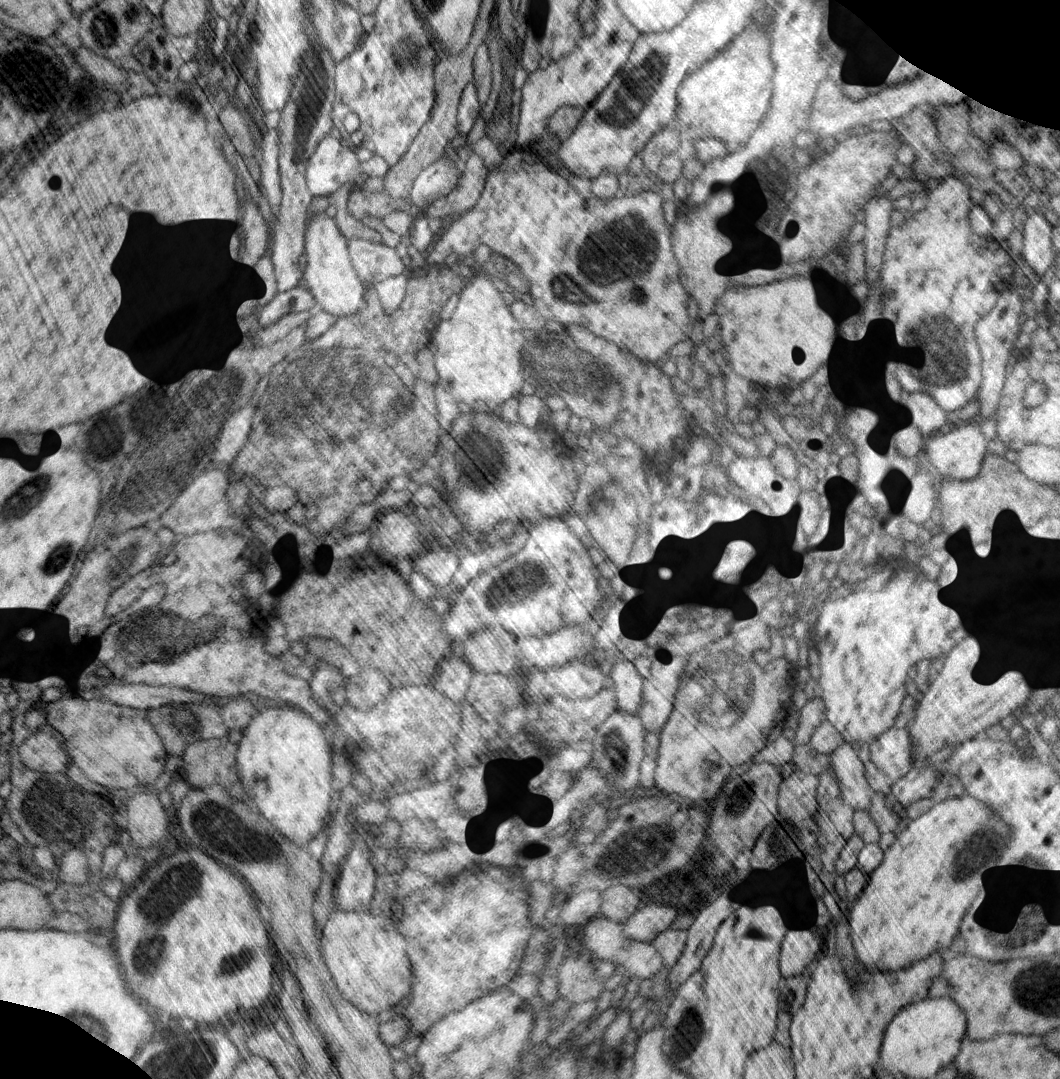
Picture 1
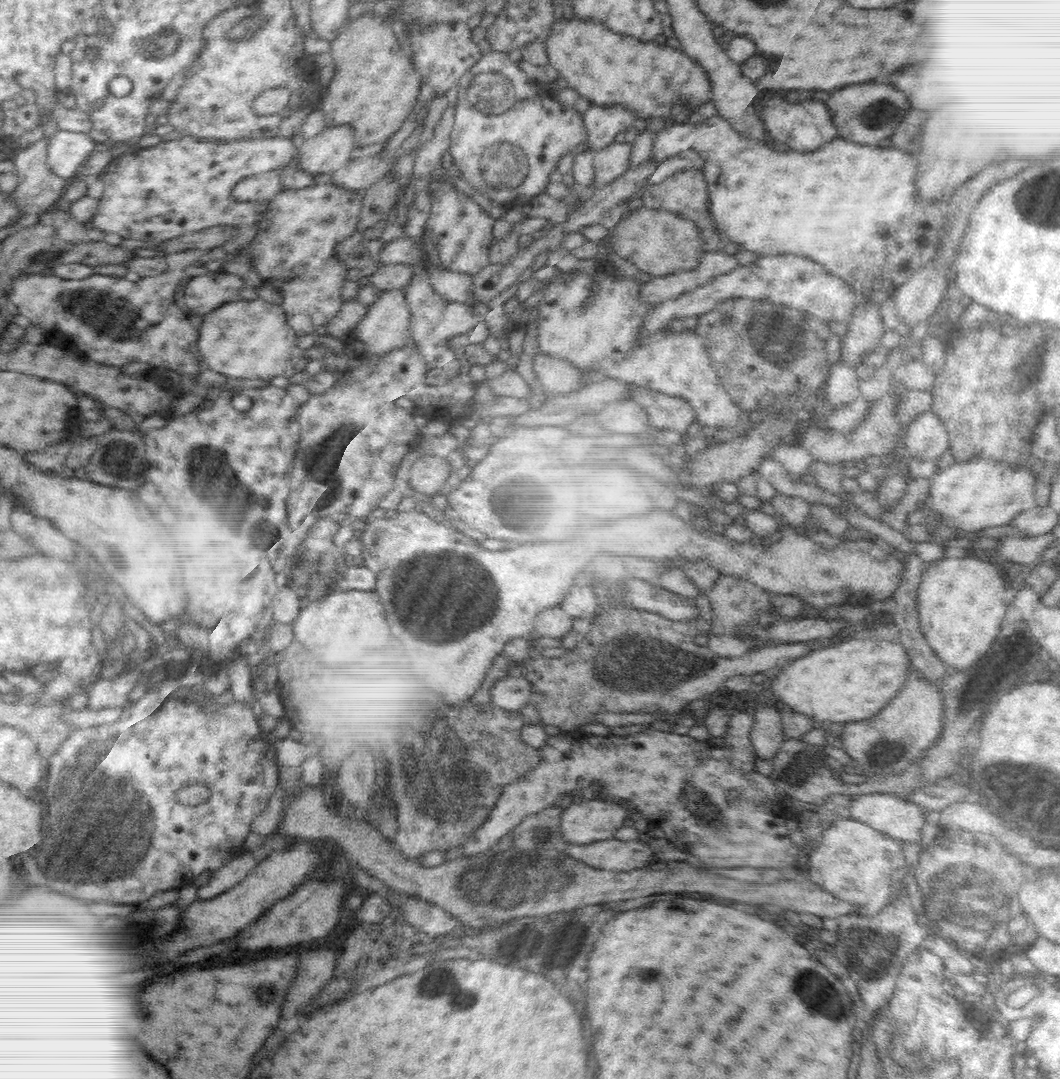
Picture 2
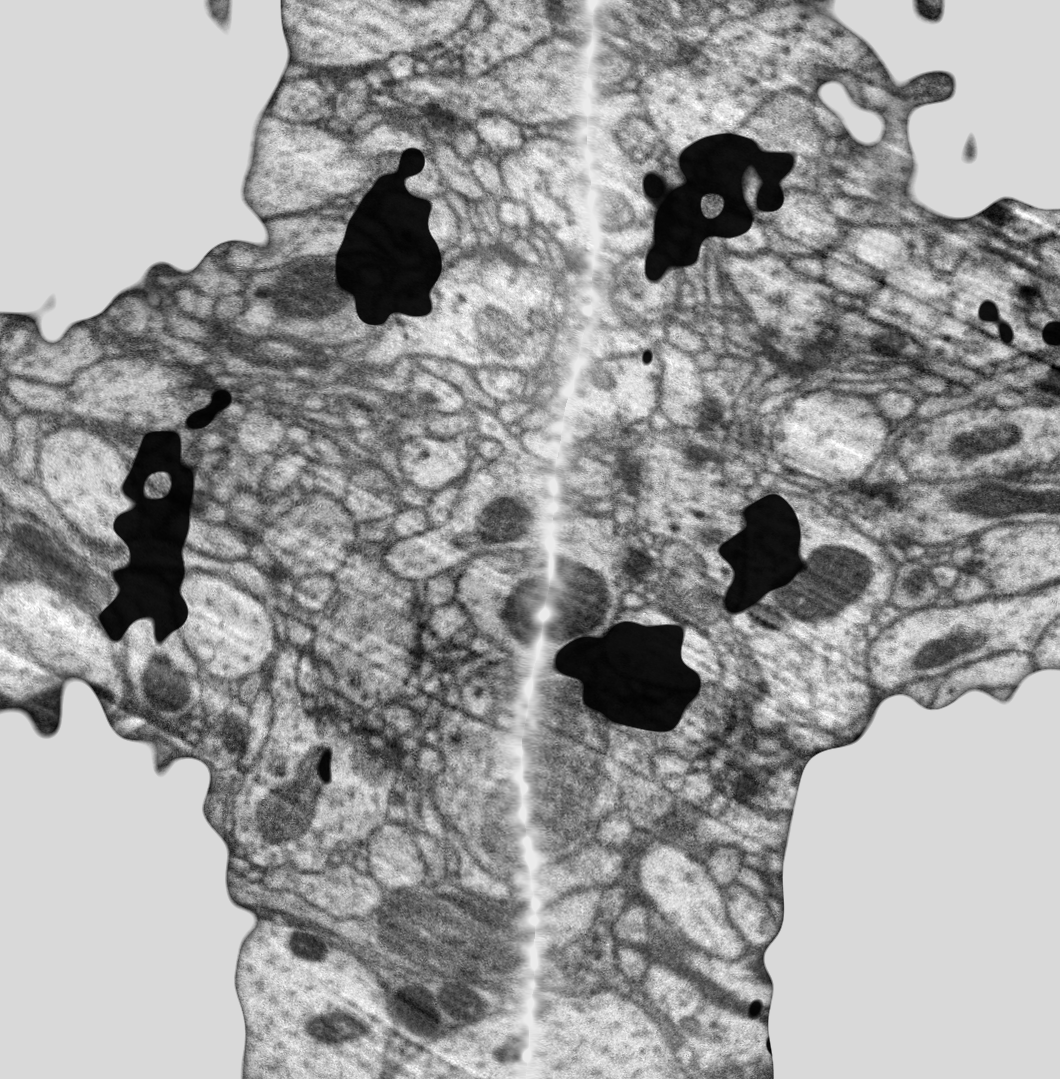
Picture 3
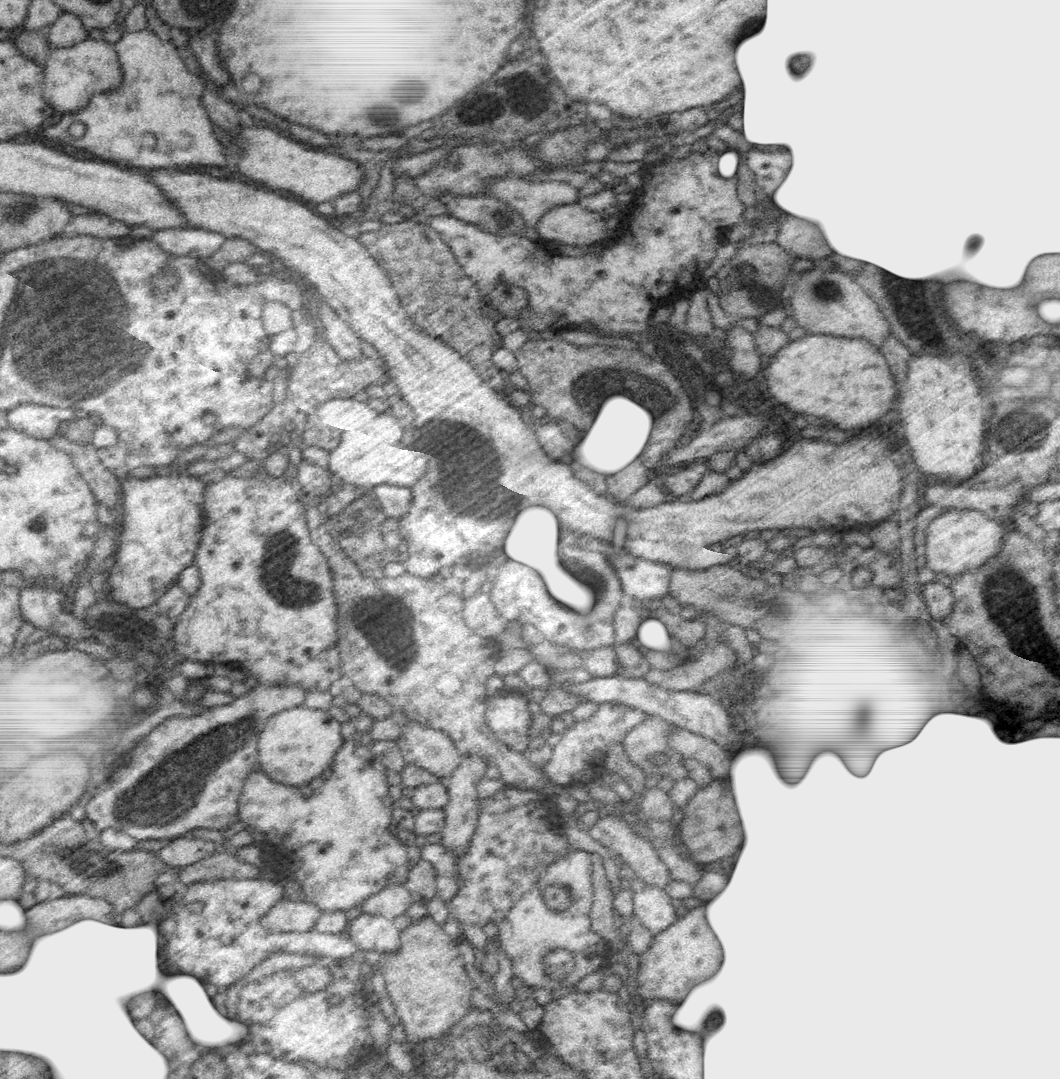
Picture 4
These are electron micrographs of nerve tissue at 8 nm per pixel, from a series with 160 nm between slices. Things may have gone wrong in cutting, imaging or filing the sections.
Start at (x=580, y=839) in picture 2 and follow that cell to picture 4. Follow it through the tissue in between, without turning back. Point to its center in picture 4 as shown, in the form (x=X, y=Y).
(x=571, y=223)

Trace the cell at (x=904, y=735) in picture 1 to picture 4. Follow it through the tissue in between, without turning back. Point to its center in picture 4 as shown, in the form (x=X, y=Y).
(x=653, y=909)

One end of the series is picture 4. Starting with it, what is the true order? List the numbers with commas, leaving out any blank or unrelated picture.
4, 2, 3, 1

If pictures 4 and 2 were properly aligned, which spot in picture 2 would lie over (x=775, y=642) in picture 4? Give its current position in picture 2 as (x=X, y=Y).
(x=727, y=422)

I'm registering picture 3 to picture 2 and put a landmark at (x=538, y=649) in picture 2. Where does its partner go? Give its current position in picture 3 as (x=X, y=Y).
(x=449, y=645)

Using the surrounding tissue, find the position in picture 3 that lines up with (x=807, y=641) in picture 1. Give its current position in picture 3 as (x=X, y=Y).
(x=566, y=273)

